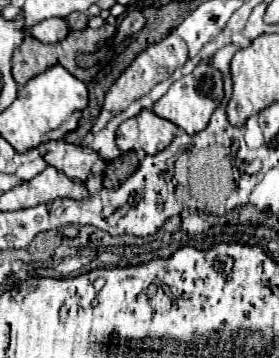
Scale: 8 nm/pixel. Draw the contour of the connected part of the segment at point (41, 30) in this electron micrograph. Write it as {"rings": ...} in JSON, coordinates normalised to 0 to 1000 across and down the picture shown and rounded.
{"rings":[[[168,50],[125,73],[97,73],[90,89],[147,117],[211,117],[219,106],[233,106],[233,95],[247,89],[247,73],[226,50]]]}

